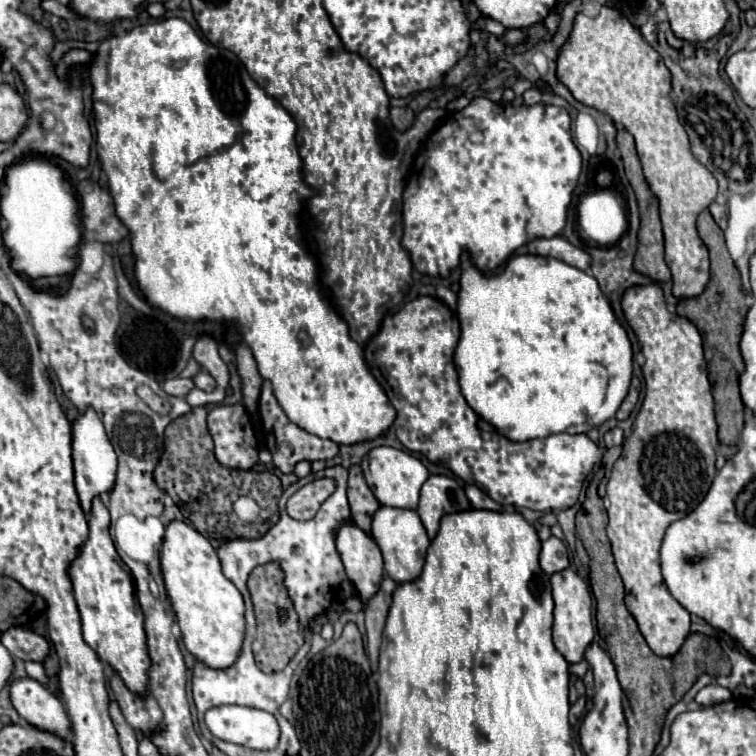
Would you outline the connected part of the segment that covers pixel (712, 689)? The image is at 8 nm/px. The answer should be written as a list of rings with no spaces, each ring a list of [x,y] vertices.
[[[708,685],[700,689],[696,695],[698,705],[714,705],[714,703],[722,703],[728,699],[730,699],[730,691],[722,685]]]

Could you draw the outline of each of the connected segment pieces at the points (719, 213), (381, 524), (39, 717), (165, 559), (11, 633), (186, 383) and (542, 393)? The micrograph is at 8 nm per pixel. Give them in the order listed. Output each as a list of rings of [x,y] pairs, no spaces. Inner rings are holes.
[[[712,203],[710,207],[710,213],[714,217],[714,221],[718,223],[720,229],[726,229],[726,219],[728,219],[728,213],[726,213],[726,205],[718,205],[718,203]]]
[[[380,505],[372,515],[372,537],[384,557],[384,571],[396,581],[412,581],[424,565],[424,549],[428,549],[428,533],[414,509],[398,509]]]
[[[30,677],[14,681],[10,687],[10,699],[18,715],[28,725],[52,733],[60,739],[68,739],[72,735],[72,723],[64,703],[38,681]]]
[[[174,519],[166,525],[160,563],[166,593],[188,651],[208,667],[220,669],[232,665],[244,641],[244,601],[232,581],[222,575],[218,555],[210,541],[192,525]]]
[[[10,627],[8,631],[2,633],[2,645],[18,659],[22,661],[38,661],[42,663],[48,657],[50,645],[46,637],[34,633],[34,631],[24,631],[22,627]]]
[[[176,377],[176,379],[170,379],[170,381],[164,383],[164,391],[166,391],[168,395],[174,395],[174,397],[186,397],[190,389],[194,389],[192,379]]]
[[[462,251],[462,275],[460,275],[460,291],[458,291],[458,317],[460,317],[460,343],[454,353],[454,363],[460,377],[462,395],[466,397],[468,405],[488,423],[492,423],[500,433],[504,433],[512,441],[528,441],[536,437],[546,437],[552,433],[588,433],[592,427],[602,425],[606,419],[614,417],[620,403],[624,401],[630,379],[632,379],[632,343],[628,339],[626,329],[618,323],[610,303],[606,301],[604,293],[600,291],[598,281],[582,271],[576,269],[560,259],[542,257],[542,255],[514,255],[508,259],[506,267],[496,275],[484,275],[470,259],[468,251]]]

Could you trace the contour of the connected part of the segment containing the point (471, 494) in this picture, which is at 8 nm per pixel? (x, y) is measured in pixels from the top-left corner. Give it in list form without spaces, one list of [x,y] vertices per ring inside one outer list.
[[[464,485],[464,491],[466,491],[466,497],[470,499],[472,507],[476,509],[502,509],[502,505],[498,505],[496,501],[492,501],[482,489],[478,489],[476,485]]]

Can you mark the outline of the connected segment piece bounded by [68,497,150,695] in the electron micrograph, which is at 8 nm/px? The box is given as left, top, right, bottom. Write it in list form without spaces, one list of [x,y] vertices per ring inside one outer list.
[[[94,497],[92,501],[88,525],[88,539],[78,547],[78,555],[68,565],[68,577],[72,581],[76,605],[82,617],[84,641],[98,653],[102,661],[118,671],[130,691],[144,695],[148,689],[146,671],[150,665],[144,635],[144,615],[136,601],[130,569],[116,553],[108,533],[110,515],[100,497]]]

